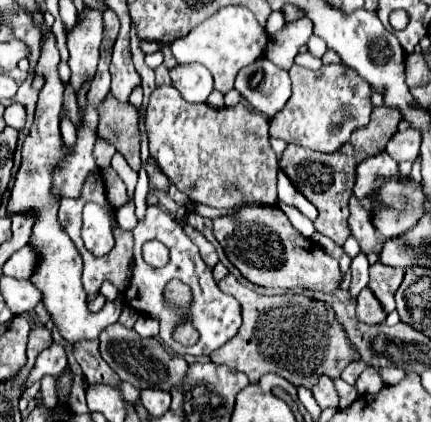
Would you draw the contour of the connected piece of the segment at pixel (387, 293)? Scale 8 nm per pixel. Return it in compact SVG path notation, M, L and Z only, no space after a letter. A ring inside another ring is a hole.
M383 262L371 264L371 268L369 268L369 288L379 298L385 312L395 310L395 292L397 292L401 282L403 282L403 270L401 268L385 266Z

